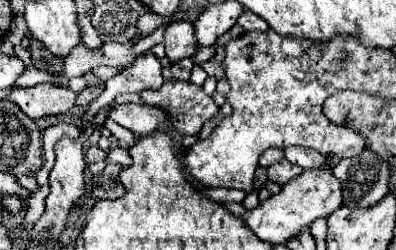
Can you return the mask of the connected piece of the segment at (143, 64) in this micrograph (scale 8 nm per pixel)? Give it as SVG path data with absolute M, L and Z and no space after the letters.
M146 52L146 54L138 56L130 68L118 72L116 78L110 78L106 82L106 88L91 103L82 120L91 122L94 119L93 117L108 103L111 103L118 94L158 90L162 84L164 84L164 78L162 78L160 60L154 54Z

